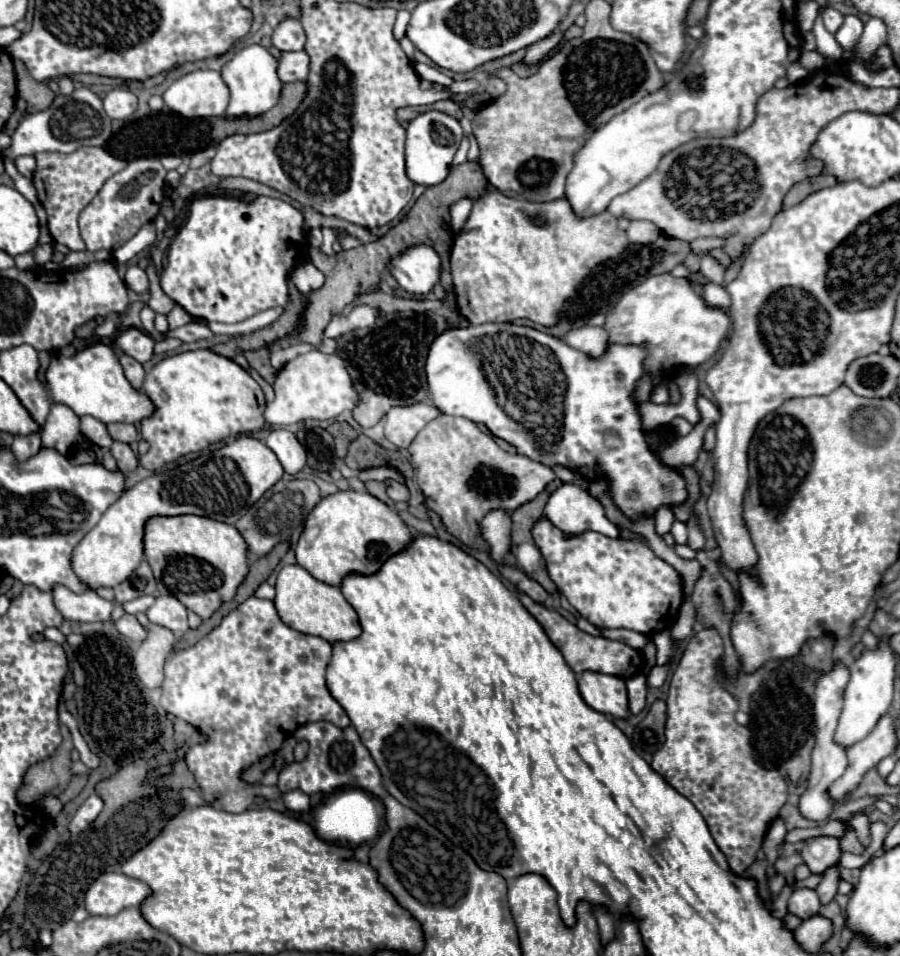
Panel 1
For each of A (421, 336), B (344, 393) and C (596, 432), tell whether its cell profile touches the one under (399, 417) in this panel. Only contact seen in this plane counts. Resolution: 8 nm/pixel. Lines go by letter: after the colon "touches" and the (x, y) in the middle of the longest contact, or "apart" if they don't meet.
A: touches (404, 404)
B: apart
C: touches (436, 406)

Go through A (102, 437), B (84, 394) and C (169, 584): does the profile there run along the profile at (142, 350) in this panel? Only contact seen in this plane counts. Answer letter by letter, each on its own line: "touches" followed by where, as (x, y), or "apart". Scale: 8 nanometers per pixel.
A: apart
B: touches (113, 347)
C: apart

